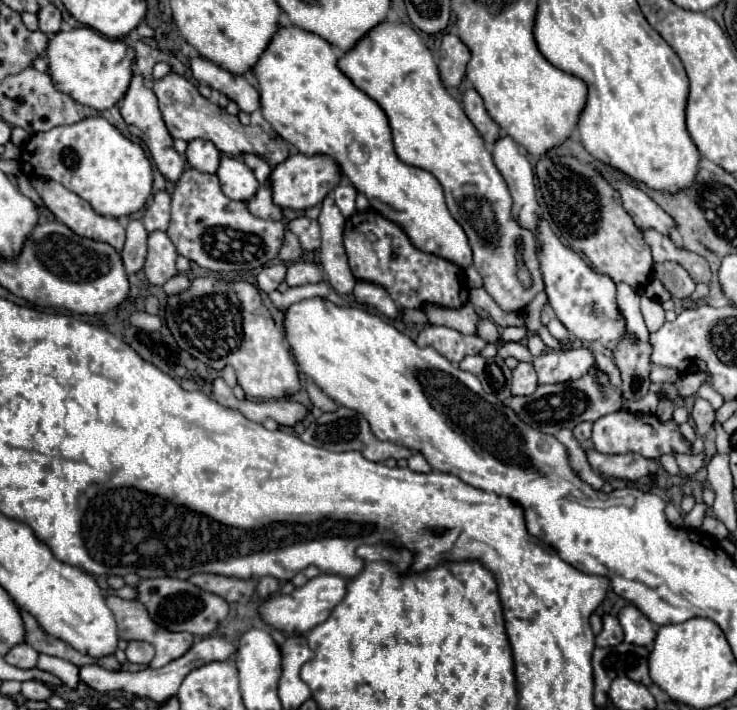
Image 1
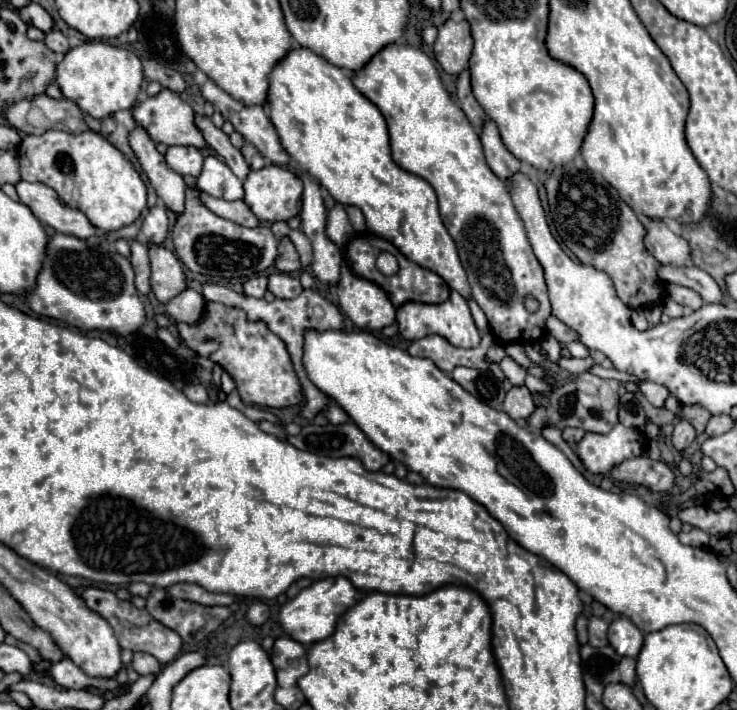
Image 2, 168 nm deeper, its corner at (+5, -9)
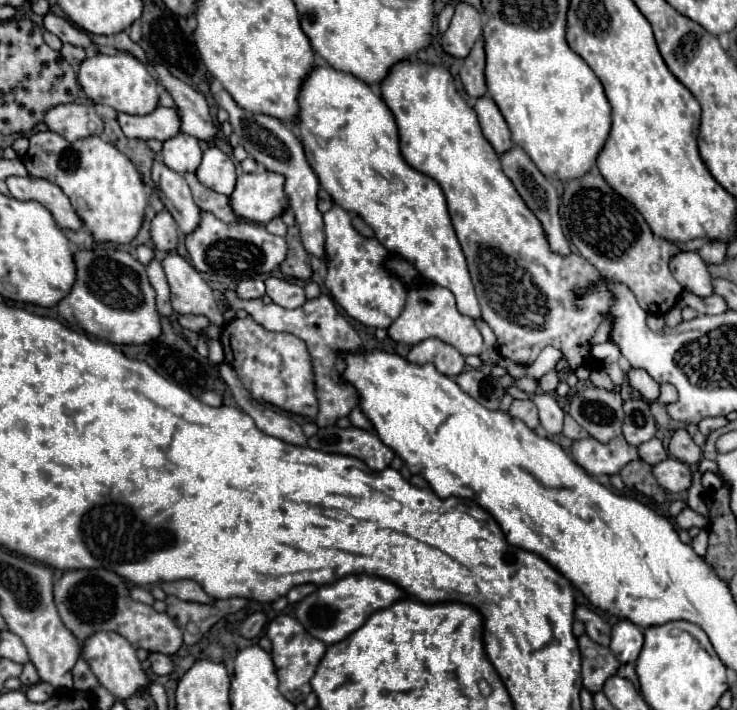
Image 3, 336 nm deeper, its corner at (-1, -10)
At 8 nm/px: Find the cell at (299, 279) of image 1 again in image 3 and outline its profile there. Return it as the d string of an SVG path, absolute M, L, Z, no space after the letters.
M268 277L266 279L266 293L272 297L272 301L276 305L286 307L286 309L300 307L306 301L302 285L296 285L292 281L280 279L280 277Z

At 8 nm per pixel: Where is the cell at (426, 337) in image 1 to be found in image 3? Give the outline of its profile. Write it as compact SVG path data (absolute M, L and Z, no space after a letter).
M434 337L414 345L408 353L408 361L432 363L432 365L436 365L436 369L440 373L444 373L448 377L456 377L466 369L464 355L456 347L452 347L440 339L434 339Z

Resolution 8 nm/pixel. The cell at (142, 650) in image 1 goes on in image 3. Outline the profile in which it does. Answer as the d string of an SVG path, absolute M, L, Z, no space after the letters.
M150 653L150 665L152 665L152 671L156 675L170 675L172 671L172 659L168 655L162 655L162 653Z

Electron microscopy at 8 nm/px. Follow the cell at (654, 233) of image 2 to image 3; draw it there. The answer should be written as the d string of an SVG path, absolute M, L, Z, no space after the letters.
M680 249L670 259L670 271L684 289L700 297L708 297L712 293L712 277L706 269L706 263L696 251Z

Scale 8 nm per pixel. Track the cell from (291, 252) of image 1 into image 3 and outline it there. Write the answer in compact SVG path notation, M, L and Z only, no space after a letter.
M288 227L288 235L286 235L286 243L288 243L288 255L282 261L280 269L286 277L296 277L296 279L304 279L308 281L312 275L310 269L310 257L302 245L300 239L300 231L298 227Z

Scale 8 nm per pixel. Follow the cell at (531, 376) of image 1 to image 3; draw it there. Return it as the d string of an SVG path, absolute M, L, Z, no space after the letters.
M516 399L510 405L508 413L512 417L516 417L516 419L522 419L530 429L536 429L540 425L540 421L538 421L538 409L536 409L536 405L530 399Z

